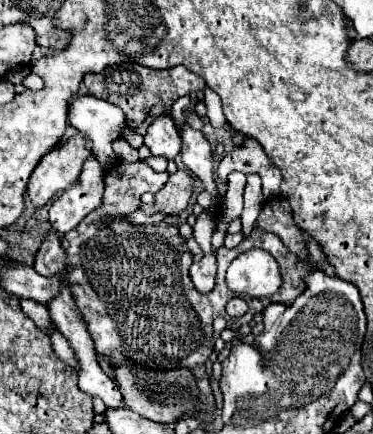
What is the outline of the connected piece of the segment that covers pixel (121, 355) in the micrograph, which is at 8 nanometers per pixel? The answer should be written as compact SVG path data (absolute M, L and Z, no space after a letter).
M117 160L113 166L109 166L105 172L103 204L61 238L61 244L67 252L67 280L71 282L71 292L99 354L111 356L115 364L133 360L135 364L143 364L147 368L189 368L199 380L203 400L201 410L213 410L215 398L205 372L205 360L213 352L213 320L217 316L227 318L225 304L235 296L225 284L225 270L229 262L239 252L257 246L271 252L281 266L283 284L277 294L269 298L243 296L249 304L249 312L241 318L241 324L245 324L271 302L293 302L299 294L303 294L305 276L321 270L319 264L323 264L327 258L319 242L309 236L309 266L309 262L299 260L277 234L263 232L259 226L253 226L251 234L243 238L237 248L229 250L221 246L215 252L217 284L209 294L199 294L189 278L191 254L179 234L179 228L167 222L159 226L133 226L127 220L127 216L139 208L141 194L161 190L167 178L169 172L155 172L145 162Z

